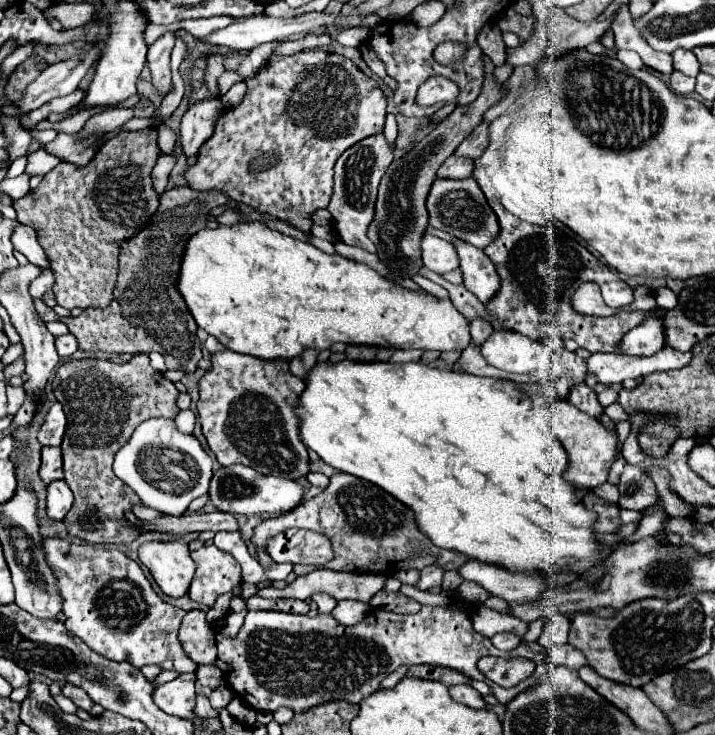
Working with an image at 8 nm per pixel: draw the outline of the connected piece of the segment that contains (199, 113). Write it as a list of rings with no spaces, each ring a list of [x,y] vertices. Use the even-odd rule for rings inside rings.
[[[204,99],[196,101],[188,107],[180,123],[180,145],[186,157],[194,157],[200,145],[212,135],[218,113],[222,113],[220,99]]]

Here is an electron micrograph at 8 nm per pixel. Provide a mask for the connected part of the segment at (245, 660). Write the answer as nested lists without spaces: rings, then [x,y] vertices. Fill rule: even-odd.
[[[452,603],[440,607],[422,605],[422,609],[414,615],[400,615],[386,609],[374,609],[374,613],[368,613],[360,623],[346,627],[336,623],[332,615],[308,617],[284,611],[248,611],[240,631],[230,637],[222,635],[218,627],[208,623],[204,611],[194,609],[186,613],[178,639],[190,659],[220,667],[226,679],[230,677],[228,683],[234,693],[240,693],[240,699],[248,707],[270,713],[280,707],[302,713],[324,705],[326,701],[360,703],[380,687],[386,675],[404,663],[442,665],[456,669],[470,679],[486,679],[476,669],[476,661],[480,657],[530,657],[536,663],[536,669],[528,679],[510,689],[496,683],[490,685],[492,695],[506,705],[518,693],[532,687],[546,667],[546,649],[538,641],[522,641],[512,651],[496,649],[486,635],[474,631],[470,613],[466,609],[456,609]]]

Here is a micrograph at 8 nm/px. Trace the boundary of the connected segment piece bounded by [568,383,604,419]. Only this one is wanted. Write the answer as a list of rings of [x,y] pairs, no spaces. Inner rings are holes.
[[[586,383],[574,387],[574,389],[570,391],[570,395],[568,395],[568,401],[570,401],[574,407],[578,407],[580,411],[584,411],[584,413],[588,413],[588,415],[592,415],[592,417],[596,417],[596,419],[600,419],[602,413],[604,413],[602,405],[598,403],[596,393],[594,393]]]

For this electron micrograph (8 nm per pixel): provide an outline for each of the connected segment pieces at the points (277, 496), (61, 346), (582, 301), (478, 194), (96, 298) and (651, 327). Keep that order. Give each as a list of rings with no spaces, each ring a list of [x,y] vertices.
[[[230,465],[230,467],[220,467],[212,475],[208,495],[210,495],[210,501],[216,505],[216,509],[250,517],[250,515],[260,515],[260,513],[292,511],[302,501],[304,489],[292,479],[262,475],[262,473],[258,473],[246,465]]]
[[[68,333],[68,335],[60,335],[60,337],[56,337],[56,349],[58,349],[58,355],[60,355],[62,359],[70,357],[70,355],[78,349],[74,335]]]
[[[586,283],[580,285],[576,289],[576,293],[572,295],[572,305],[576,311],[584,313],[584,315],[592,315],[592,317],[606,317],[606,315],[614,315],[618,309],[608,307],[602,301],[602,293],[600,287],[594,283]]]
[[[436,179],[430,195],[428,195],[428,213],[430,213],[430,225],[436,229],[442,229],[474,247],[484,249],[494,241],[494,237],[500,233],[500,225],[496,219],[496,213],[486,203],[486,197],[478,183],[468,179]]]
[[[140,129],[140,131],[120,131],[112,139],[108,139],[90,165],[80,167],[74,163],[58,163],[52,171],[48,171],[38,189],[32,189],[22,199],[14,201],[14,209],[18,213],[18,221],[22,225],[32,227],[38,233],[38,241],[46,251],[50,261],[50,269],[54,273],[54,295],[56,303],[66,309],[100,309],[110,305],[112,291],[118,275],[118,249],[124,239],[140,233],[154,211],[158,209],[158,195],[152,189],[152,169],[156,165],[156,157],[160,157],[158,147],[158,131],[156,129]]]
[[[654,315],[624,335],[624,339],[620,341],[620,353],[630,357],[642,357],[642,355],[646,357],[662,349],[662,345],[664,345],[662,319]]]

